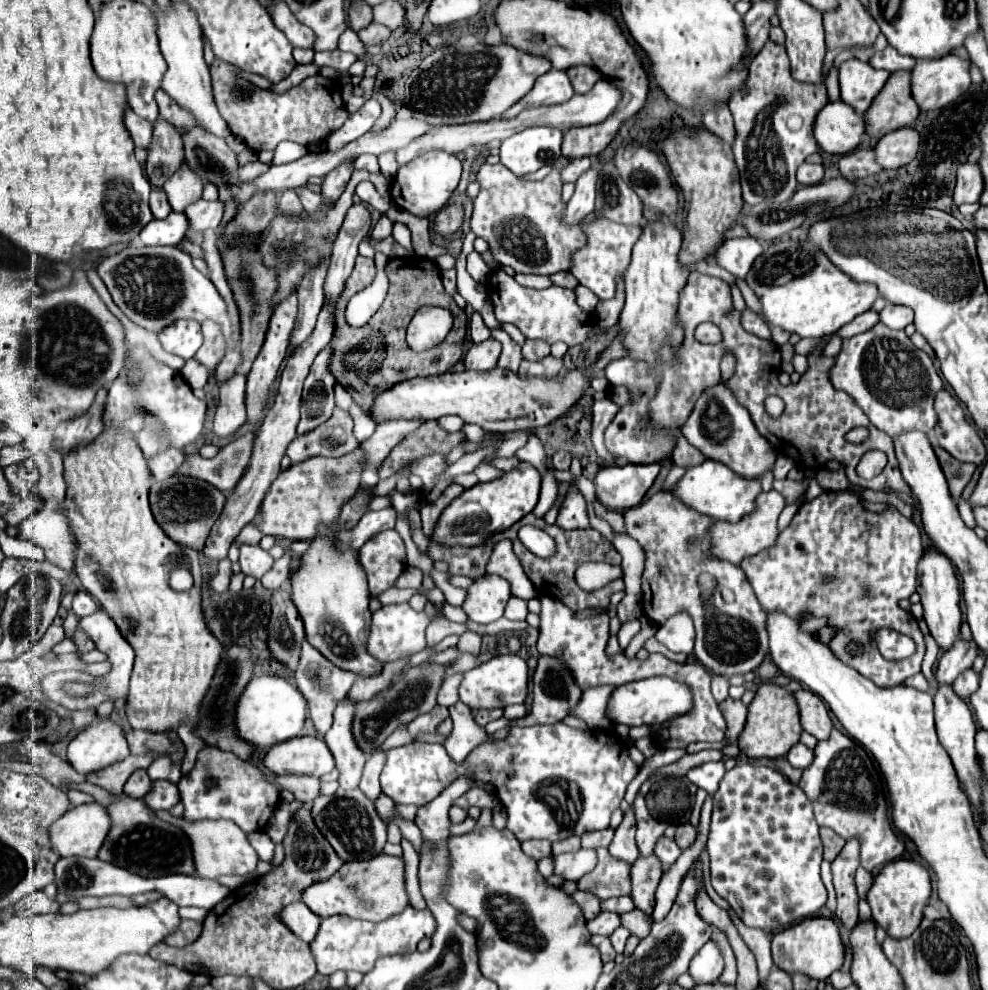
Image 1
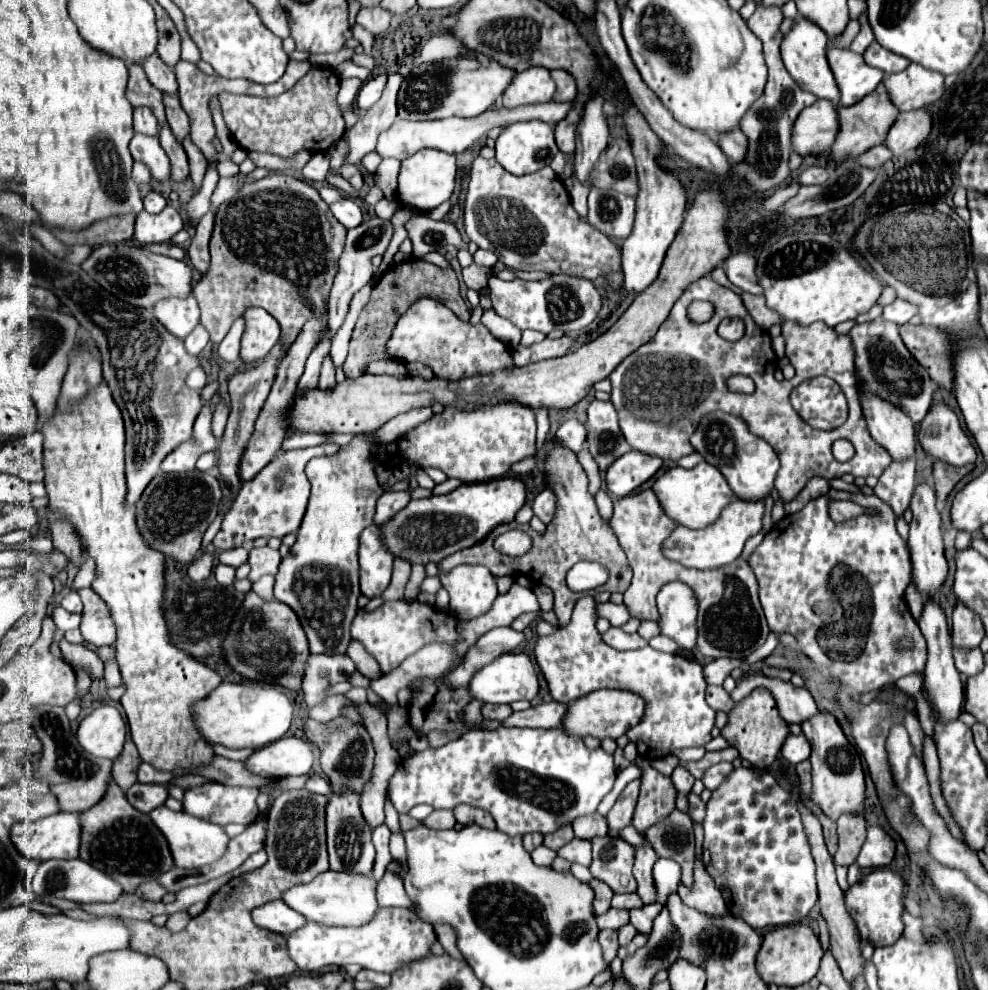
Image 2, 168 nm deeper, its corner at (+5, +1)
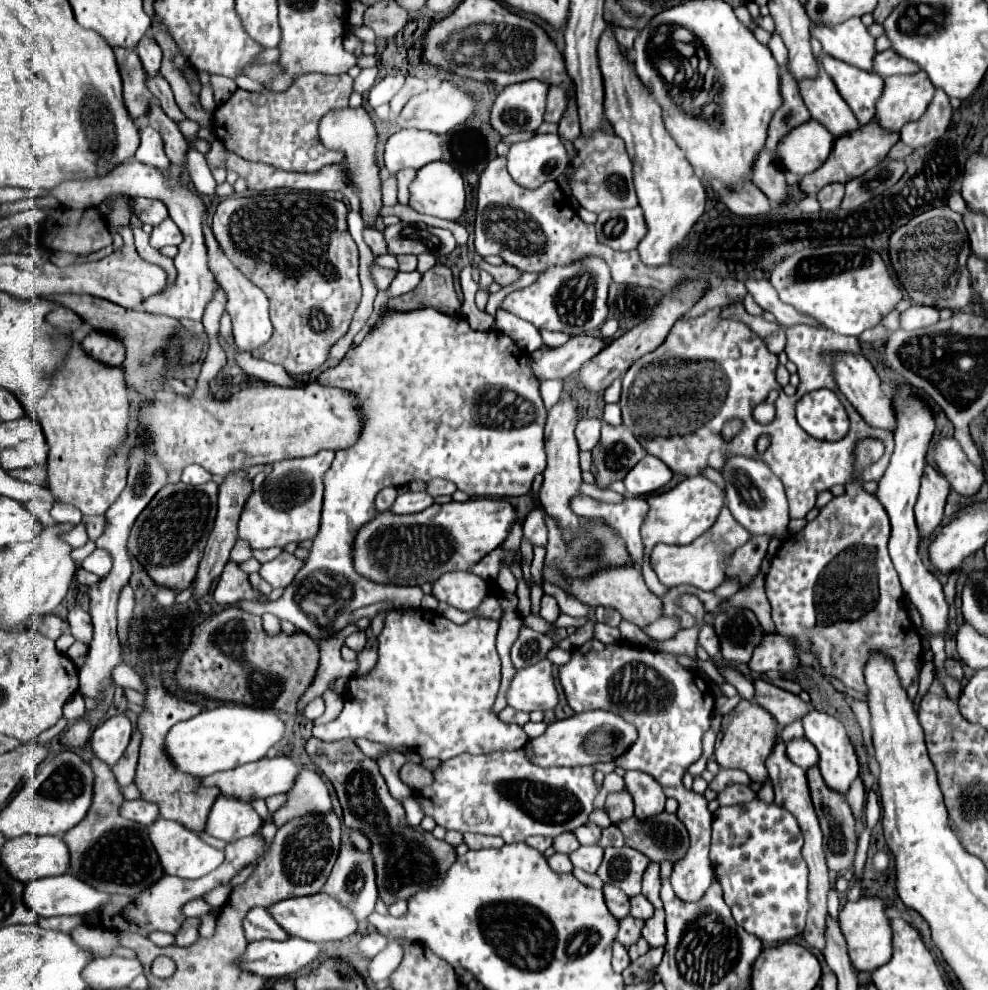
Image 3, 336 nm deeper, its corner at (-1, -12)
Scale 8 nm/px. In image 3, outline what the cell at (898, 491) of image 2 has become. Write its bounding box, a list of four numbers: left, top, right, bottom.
[876,382,948,634]

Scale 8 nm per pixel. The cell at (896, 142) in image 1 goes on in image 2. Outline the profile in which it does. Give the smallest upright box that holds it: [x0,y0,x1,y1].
[884,109,932,155]

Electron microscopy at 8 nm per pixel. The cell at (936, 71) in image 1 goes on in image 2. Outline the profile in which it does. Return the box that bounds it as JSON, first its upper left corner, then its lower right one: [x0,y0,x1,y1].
[884,63,944,111]

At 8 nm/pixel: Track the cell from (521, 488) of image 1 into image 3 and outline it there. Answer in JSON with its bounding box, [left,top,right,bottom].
[352,498,516,584]

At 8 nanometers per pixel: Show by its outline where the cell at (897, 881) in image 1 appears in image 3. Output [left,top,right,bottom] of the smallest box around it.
[838,898,892,972]

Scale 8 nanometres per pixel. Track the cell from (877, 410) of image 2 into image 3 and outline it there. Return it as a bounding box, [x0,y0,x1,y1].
[830,354,896,430]

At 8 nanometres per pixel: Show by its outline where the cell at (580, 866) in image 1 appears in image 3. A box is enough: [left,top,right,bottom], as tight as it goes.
[570,846,604,872]

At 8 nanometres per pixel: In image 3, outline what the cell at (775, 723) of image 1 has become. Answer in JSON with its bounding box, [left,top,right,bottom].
[714,700,778,782]

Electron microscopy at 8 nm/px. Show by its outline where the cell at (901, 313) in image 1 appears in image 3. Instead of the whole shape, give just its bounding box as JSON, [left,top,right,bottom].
[900,304,940,330]

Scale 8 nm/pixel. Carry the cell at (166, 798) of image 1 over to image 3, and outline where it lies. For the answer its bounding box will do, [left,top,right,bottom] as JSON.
[120,798,158,826]

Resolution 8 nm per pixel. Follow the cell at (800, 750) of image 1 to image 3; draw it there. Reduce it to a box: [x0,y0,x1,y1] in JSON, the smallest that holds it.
[786,738,818,770]

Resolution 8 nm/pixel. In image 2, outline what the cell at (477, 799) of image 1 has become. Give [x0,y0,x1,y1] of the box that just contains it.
[454,805,496,829]

